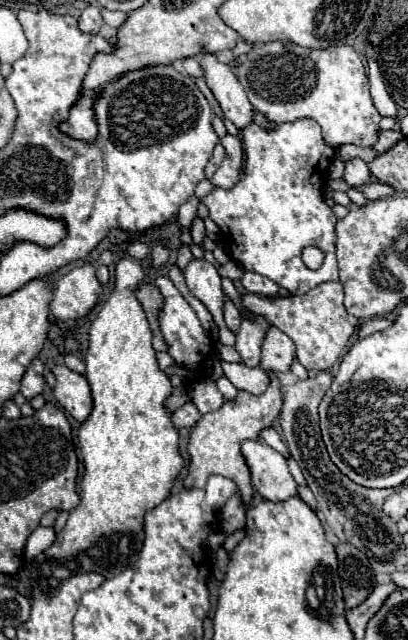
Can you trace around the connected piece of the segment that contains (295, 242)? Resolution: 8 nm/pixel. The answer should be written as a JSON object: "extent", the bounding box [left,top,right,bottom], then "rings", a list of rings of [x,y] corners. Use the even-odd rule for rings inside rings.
{"extent":[203,119,339,295],"rings":[[[297,119],[281,123],[267,131],[251,123],[241,131],[245,145],[245,175],[233,189],[215,187],[203,203],[209,209],[209,217],[221,229],[223,243],[233,261],[245,271],[259,273],[279,287],[285,287],[291,295],[305,295],[325,281],[339,281],[337,259],[335,259],[335,223],[337,217],[325,203],[325,185],[329,165],[335,159],[335,149],[329,147],[321,137],[321,127],[313,119]],[[307,245],[317,245],[325,251],[325,261],[317,271],[309,271],[301,261],[301,251]]]}

